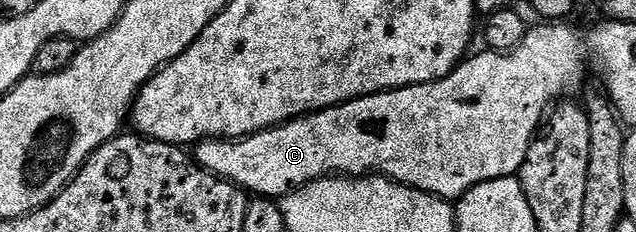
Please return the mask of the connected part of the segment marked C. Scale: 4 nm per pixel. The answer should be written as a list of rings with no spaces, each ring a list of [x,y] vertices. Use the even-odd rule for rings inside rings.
[[[556,21],[551,25],[540,25],[544,27],[533,26],[527,33],[526,37],[515,47],[512,51],[499,52],[490,51],[487,49],[481,50],[481,55],[473,54],[471,57],[465,58],[464,62],[460,64],[456,70],[452,71],[445,79],[439,79],[436,83],[423,83],[417,87],[400,87],[397,91],[380,91],[376,95],[363,95],[360,99],[352,99],[349,103],[339,103],[337,107],[327,107],[325,111],[313,111],[310,115],[302,115],[298,119],[290,119],[287,123],[281,123],[279,127],[271,127],[269,131],[260,131],[257,135],[249,135],[242,139],[235,141],[204,141],[195,148],[194,159],[195,162],[199,163],[205,171],[210,172],[212,175],[216,175],[219,179],[226,179],[229,183],[235,183],[237,187],[244,188],[245,192],[251,193],[256,197],[283,197],[292,194],[294,189],[299,189],[308,183],[313,183],[316,179],[322,179],[325,177],[383,177],[385,179],[391,179],[393,183],[402,183],[405,187],[414,187],[418,191],[424,191],[427,195],[434,195],[438,199],[445,201],[458,201],[462,198],[466,192],[471,189],[474,185],[482,185],[486,181],[494,181],[495,179],[510,179],[520,174],[520,166],[526,161],[526,153],[530,149],[534,136],[539,132],[542,126],[542,120],[545,118],[546,112],[549,110],[550,104],[553,101],[563,100],[565,97],[572,97],[572,94],[579,89],[584,83],[584,67],[580,64],[580,35],[572,27],[567,27],[569,24],[564,21]]]

